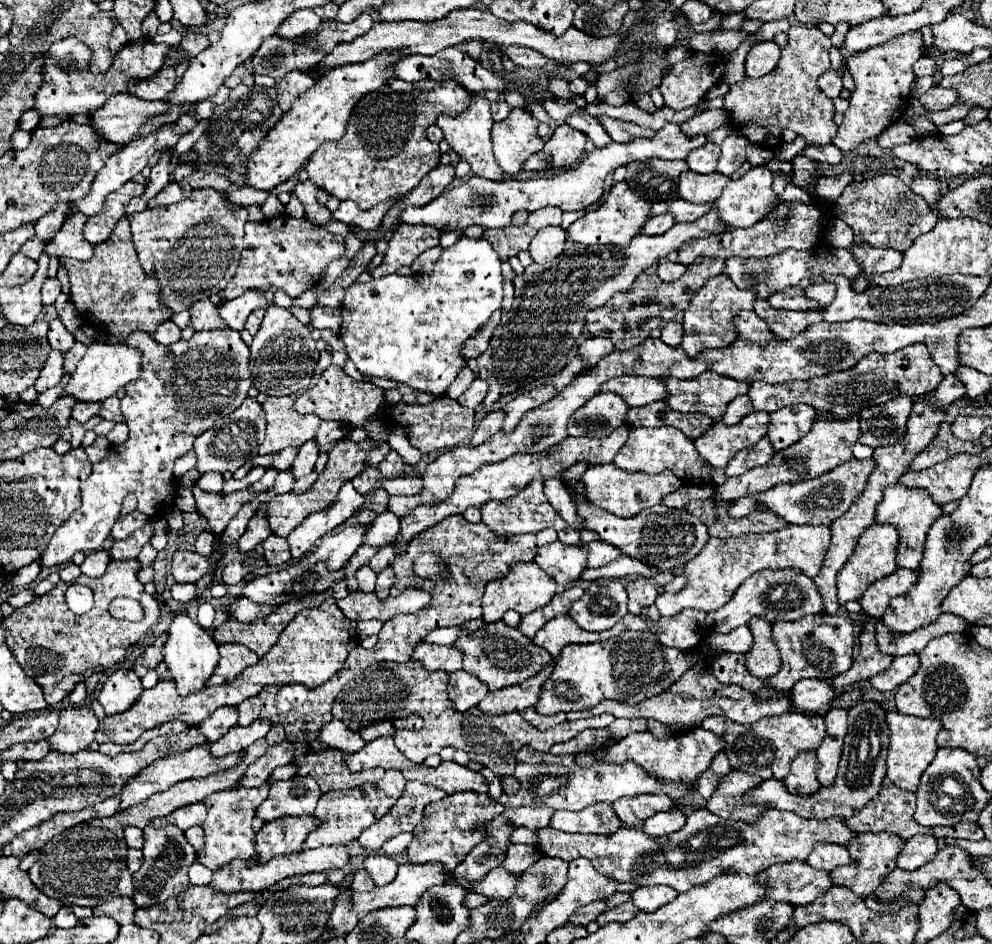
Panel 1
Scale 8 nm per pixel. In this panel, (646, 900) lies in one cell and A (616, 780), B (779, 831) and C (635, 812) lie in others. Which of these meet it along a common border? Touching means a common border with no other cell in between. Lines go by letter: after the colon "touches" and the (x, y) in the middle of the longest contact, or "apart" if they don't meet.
A: apart
B: touches (660, 884)
C: apart

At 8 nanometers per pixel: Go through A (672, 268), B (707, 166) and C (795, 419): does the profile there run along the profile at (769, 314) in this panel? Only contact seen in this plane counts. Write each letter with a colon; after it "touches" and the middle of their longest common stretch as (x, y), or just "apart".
A: apart
B: apart
C: apart

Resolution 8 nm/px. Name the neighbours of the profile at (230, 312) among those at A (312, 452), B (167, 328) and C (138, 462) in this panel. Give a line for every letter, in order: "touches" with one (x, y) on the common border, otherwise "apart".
A: apart
B: apart
C: touches (233, 329)

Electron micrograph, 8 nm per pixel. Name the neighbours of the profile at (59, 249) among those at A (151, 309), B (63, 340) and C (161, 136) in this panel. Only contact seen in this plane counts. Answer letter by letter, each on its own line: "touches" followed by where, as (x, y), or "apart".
A: touches (79, 259)
B: apart
C: touches (80, 213)

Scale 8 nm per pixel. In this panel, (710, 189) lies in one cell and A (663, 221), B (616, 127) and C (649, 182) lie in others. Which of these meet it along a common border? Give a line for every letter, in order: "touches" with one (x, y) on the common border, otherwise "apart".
A: apart
B: apart
C: touches (677, 182)

